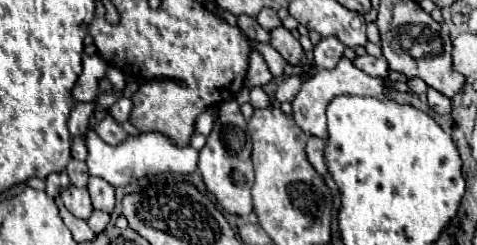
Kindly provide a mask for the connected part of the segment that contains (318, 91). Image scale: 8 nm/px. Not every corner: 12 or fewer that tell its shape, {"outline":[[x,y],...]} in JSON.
{"outline":[[341,57],[317,69],[291,101],[295,123],[327,139],[335,95],[383,99],[383,81]]}

